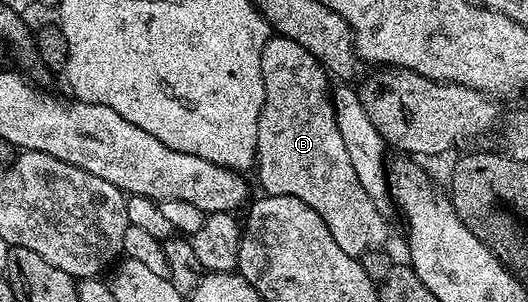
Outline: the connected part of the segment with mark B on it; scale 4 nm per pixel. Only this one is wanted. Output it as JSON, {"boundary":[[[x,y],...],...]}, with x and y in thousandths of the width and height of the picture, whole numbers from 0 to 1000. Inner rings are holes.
{"boundary":[[[521,113],[502,139],[502,166],[494,166],[494,258],[502,272],[502,338],[487,404],[483,523],[496,632],[509,649],[570,656],[578,682],[600,695],[616,748],[623,748],[631,801],[638,801],[653,841],[678,854],[693,834],[723,825],[733,795],[733,742],[725,732],[731,725],[727,705],[716,702],[706,682],[684,603],[676,603],[676,576],[669,576],[669,546],[661,540],[646,430],[638,430],[634,348],[623,315],[623,291],[619,305],[623,252],[604,195],[585,179],[578,152]]]}

